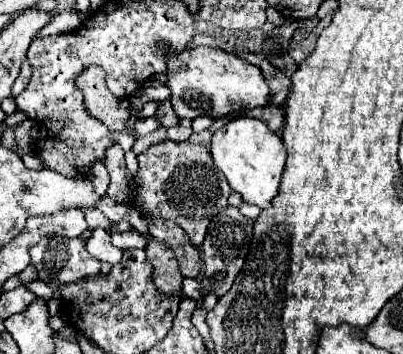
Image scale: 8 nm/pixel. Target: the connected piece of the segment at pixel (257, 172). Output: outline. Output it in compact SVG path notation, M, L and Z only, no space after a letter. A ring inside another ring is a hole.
M235 117L225 127L215 131L211 143L215 165L223 171L231 189L241 195L241 201L257 205L261 209L269 209L273 197L277 197L287 159L287 151L283 147L281 137L259 119Z

